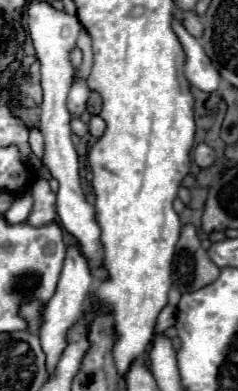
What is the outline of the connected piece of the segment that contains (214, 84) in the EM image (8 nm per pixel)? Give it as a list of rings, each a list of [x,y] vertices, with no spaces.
[[[174,19],[172,27],[174,27],[184,51],[186,51],[186,67],[184,67],[184,71],[186,71],[188,81],[194,87],[198,87],[200,91],[208,93],[208,95],[216,93],[218,87],[220,87],[222,77],[220,77],[218,69],[212,65],[212,61],[208,59],[208,55],[204,53],[202,45],[198,43],[196,37],[192,37],[186,31],[186,27],[178,19]]]

